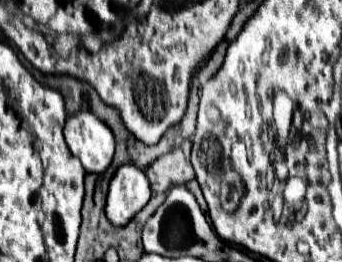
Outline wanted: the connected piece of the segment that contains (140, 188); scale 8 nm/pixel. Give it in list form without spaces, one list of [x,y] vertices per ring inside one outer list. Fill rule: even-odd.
[[[123,165],[117,169],[109,185],[107,195],[107,217],[113,225],[127,225],[149,201],[151,189],[145,173],[133,165]]]

